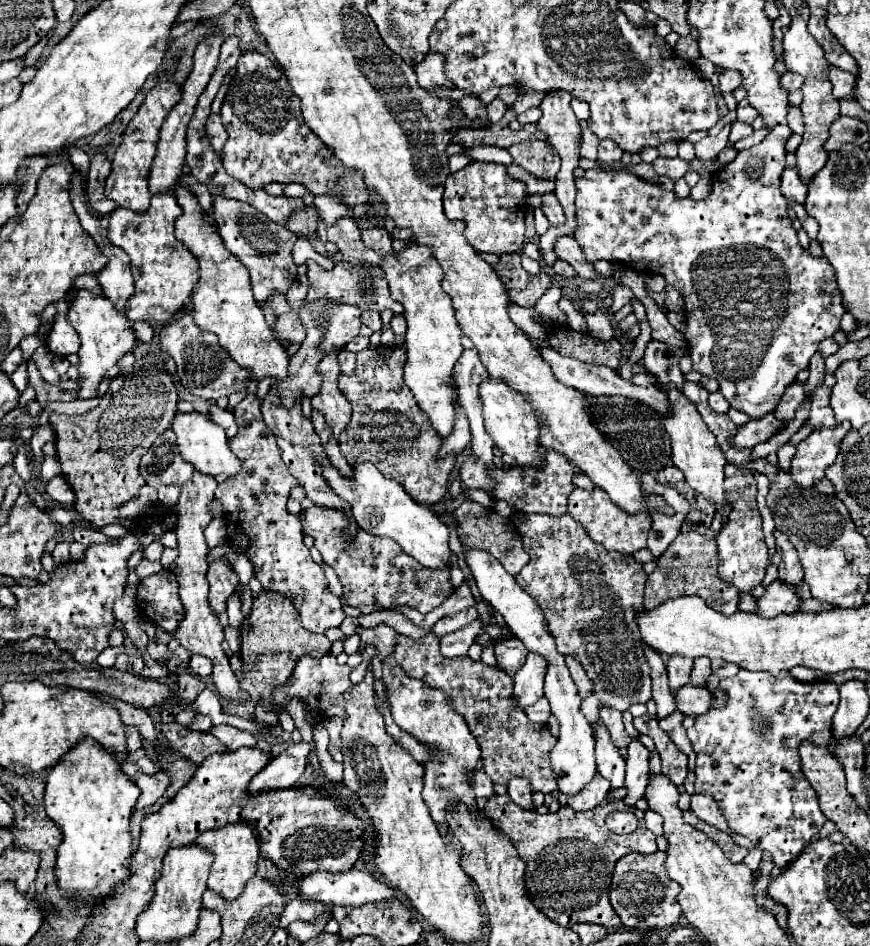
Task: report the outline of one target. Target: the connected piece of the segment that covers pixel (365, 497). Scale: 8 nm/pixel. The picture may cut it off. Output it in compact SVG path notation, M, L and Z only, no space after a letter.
M328 457L318 459L318 463L322 465L324 479L332 487L332 491L352 507L352 515L354 515L356 523L360 525L360 529L364 529L372 535L394 539L404 549L404 553L414 557L424 567L450 571L450 567L448 567L448 561L450 561L448 527L444 523L440 523L440 519L436 519L436 515L432 515L432 511L428 507L418 505L404 491L404 487L398 481L386 479L372 463L360 463L360 465L352 467L352 479L340 475L336 471L336 467L330 465Z

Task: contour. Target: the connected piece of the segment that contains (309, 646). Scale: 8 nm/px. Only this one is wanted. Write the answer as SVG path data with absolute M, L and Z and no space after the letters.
M262 591L254 599L252 611L240 627L240 659L242 659L242 673L244 673L240 687L250 695L250 699L248 703L228 703L228 707L224 707L222 711L248 719L250 715L254 715L254 711L250 709L256 709L260 701L264 709L270 711L272 709L272 687L280 687L280 683L288 679L294 663L302 655L312 655L312 657L326 655L330 653L330 645L332 643L328 641L326 635L308 633L300 625L298 611L294 609L292 597L280 595L274 591Z

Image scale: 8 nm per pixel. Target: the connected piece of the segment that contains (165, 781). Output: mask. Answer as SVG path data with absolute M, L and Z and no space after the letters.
M122 759L122 769L130 775L130 777L134 777L136 779L136 783L138 783L138 787L140 787L140 791L142 791L142 795L140 795L140 799L138 799L138 803L136 803L136 809L144 809L144 807L150 807L150 805L154 805L162 795L164 795L164 791L168 789L168 785L170 785L170 777L166 775L166 773L156 773L156 775L146 775L146 773L142 773L134 763L128 763L128 759Z

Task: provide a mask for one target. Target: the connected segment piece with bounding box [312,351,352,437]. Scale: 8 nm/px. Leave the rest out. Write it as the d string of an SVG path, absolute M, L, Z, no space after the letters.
M332 351L332 355L326 355L320 361L318 369L322 373L322 387L312 397L312 407L324 415L326 423L334 431L334 437L338 437L342 433L342 429L348 425L350 415L352 415L350 403L338 389L338 377L340 377L338 351Z

